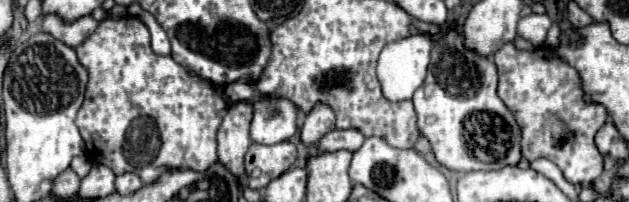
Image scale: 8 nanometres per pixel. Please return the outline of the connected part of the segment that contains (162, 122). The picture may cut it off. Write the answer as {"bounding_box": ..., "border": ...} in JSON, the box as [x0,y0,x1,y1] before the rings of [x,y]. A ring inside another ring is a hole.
{"bounding_box":[76,16,228,184],"border":[[[136,16],[102,20],[88,40],[76,46],[76,54],[90,74],[76,126],[84,138],[86,154],[92,164],[104,164],[114,174],[136,172],[144,184],[150,184],[160,172],[172,168],[192,168],[202,172],[218,160],[216,132],[224,112],[228,112],[224,94],[214,84],[176,64],[172,56],[154,54],[150,48],[150,32]]]}

